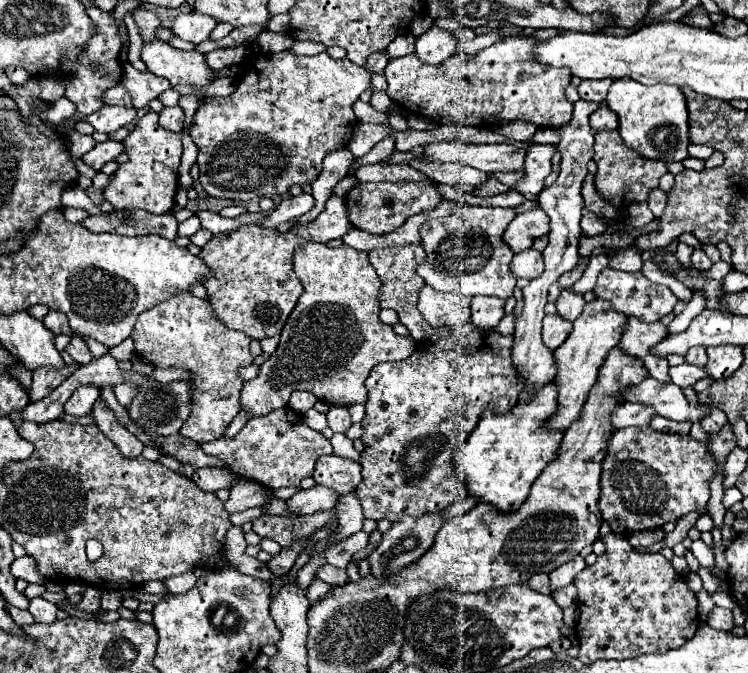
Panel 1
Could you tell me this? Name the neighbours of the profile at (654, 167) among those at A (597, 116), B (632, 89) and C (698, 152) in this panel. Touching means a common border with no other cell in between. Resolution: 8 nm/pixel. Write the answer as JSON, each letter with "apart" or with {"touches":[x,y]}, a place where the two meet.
{"A":{"touches":[605,130]},"B":{"touches":[636,151]},"C":"apart"}

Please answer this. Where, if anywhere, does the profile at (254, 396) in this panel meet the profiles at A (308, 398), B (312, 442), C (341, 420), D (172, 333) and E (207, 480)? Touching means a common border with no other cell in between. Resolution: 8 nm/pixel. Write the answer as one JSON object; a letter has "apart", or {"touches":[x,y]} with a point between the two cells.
{"A":{"touches":[302,390]},"B":{"touches":[269,412]},"C":{"touches":[338,405]},"D":{"touches":[240,395]},"E":"apart"}

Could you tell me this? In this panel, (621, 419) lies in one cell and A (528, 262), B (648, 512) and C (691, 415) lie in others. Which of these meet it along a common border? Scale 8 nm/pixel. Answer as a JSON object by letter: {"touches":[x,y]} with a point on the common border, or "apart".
{"A":"apart","B":{"touches":[633,426]},"C":{"touches":[644,403]}}

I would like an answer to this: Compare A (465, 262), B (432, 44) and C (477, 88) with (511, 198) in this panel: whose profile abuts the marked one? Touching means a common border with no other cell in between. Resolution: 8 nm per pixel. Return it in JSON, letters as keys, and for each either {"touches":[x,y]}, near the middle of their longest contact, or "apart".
{"A":{"touches":[487,206]},"B":"apart","C":"apart"}

